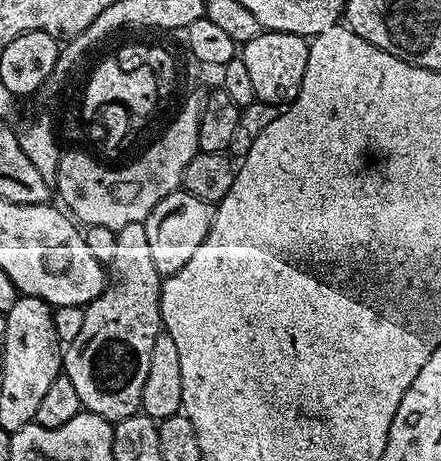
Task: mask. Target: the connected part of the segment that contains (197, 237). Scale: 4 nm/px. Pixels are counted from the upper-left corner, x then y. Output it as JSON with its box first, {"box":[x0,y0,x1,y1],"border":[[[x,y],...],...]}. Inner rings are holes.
{"box":[143,191,213,277],"border":[[[176,191],[165,195],[153,211],[149,211],[147,220],[143,222],[147,233],[149,248],[153,264],[163,277],[172,277],[185,263],[189,263],[191,256],[197,252],[197,247],[205,243],[205,239],[211,230],[211,219],[213,216],[213,205],[203,202],[195,195],[186,191]]]}

